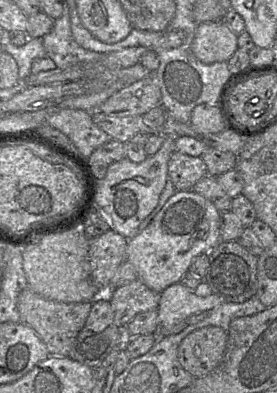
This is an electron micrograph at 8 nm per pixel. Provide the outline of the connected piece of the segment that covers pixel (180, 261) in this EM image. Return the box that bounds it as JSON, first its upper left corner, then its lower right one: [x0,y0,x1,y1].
[126,190,221,294]

